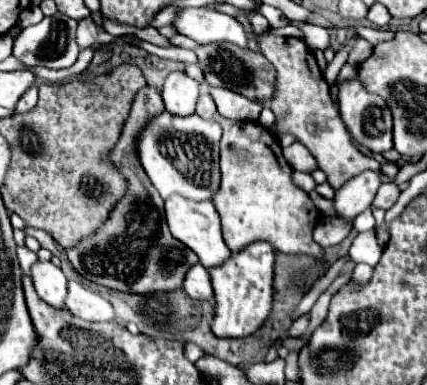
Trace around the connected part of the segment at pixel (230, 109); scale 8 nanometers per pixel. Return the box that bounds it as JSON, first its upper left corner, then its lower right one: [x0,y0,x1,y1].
[196,87,324,259]

